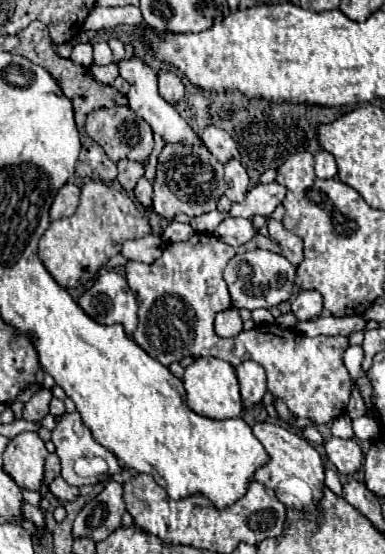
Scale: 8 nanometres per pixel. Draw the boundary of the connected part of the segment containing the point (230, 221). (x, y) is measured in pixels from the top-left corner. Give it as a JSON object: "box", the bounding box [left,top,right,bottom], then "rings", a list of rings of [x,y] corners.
{"box":[213,217,255,247],"rings":[[[225,217],[213,235],[217,235],[217,239],[221,239],[223,243],[227,243],[231,247],[239,247],[255,235],[255,229],[249,219]]]}

